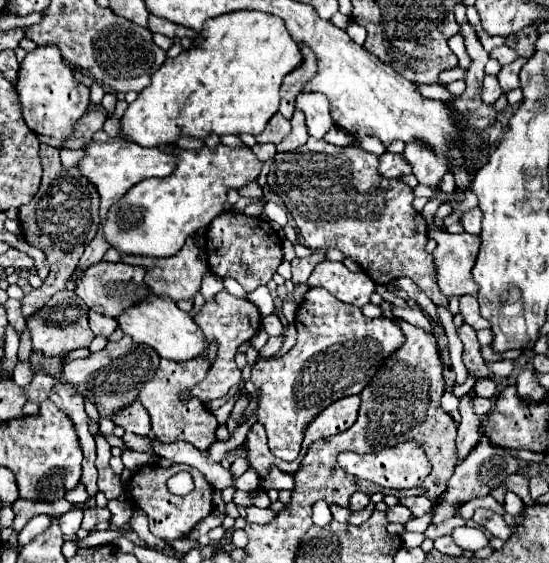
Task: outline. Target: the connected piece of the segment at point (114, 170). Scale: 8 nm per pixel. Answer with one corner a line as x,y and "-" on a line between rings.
110,139
106,143
96,143
90,141
86,145
86,157
80,161
78,169
84,177
88,177
98,193
100,193
100,217
106,217
106,211
112,203
116,203
130,187
134,187
138,181
148,179
148,177
166,177
174,171
176,167
176,153
166,153
160,149
146,149
140,147
136,143
130,141
122,141
122,139

